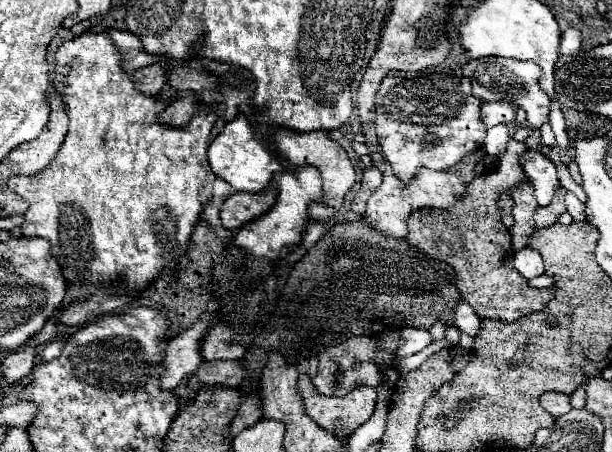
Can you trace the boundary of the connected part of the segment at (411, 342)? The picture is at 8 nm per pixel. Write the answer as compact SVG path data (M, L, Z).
M404 327L400 331L400 343L396 355L404 359L406 355L413 355L421 351L432 343L432 337L426 329L416 329L416 327Z

